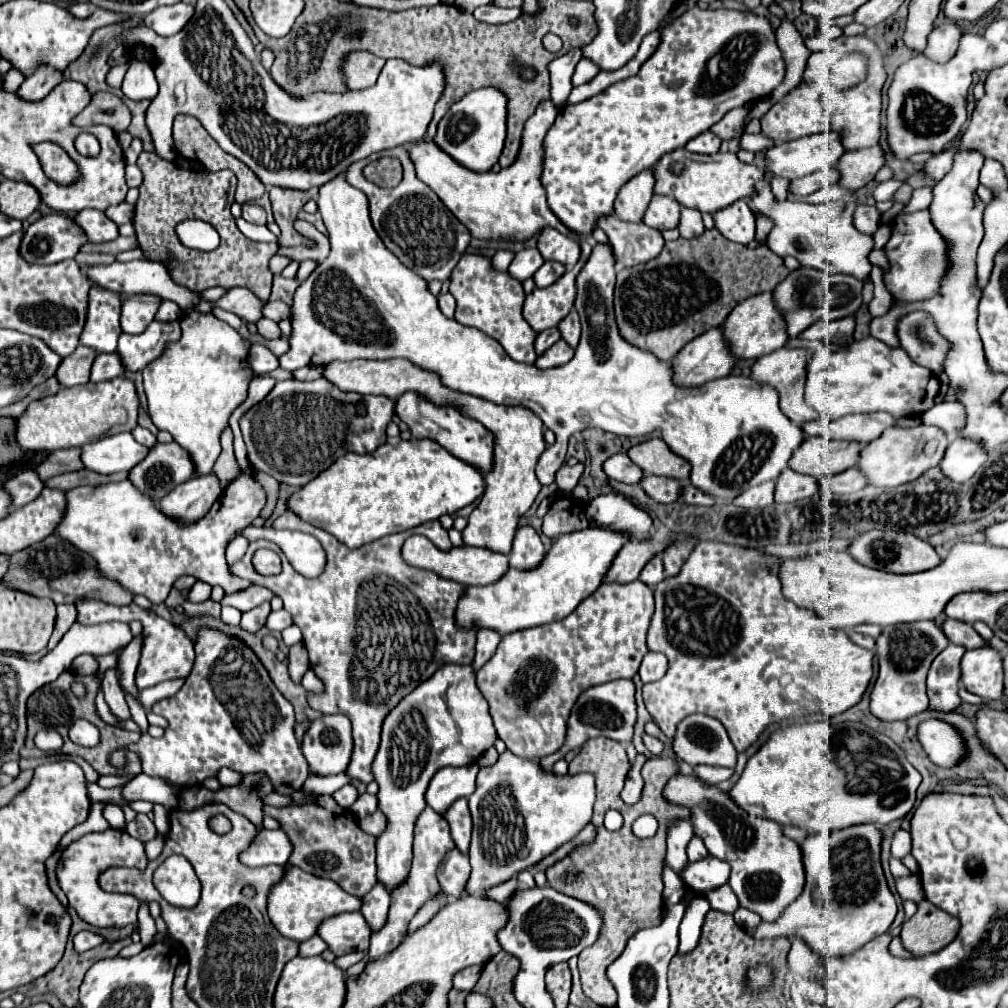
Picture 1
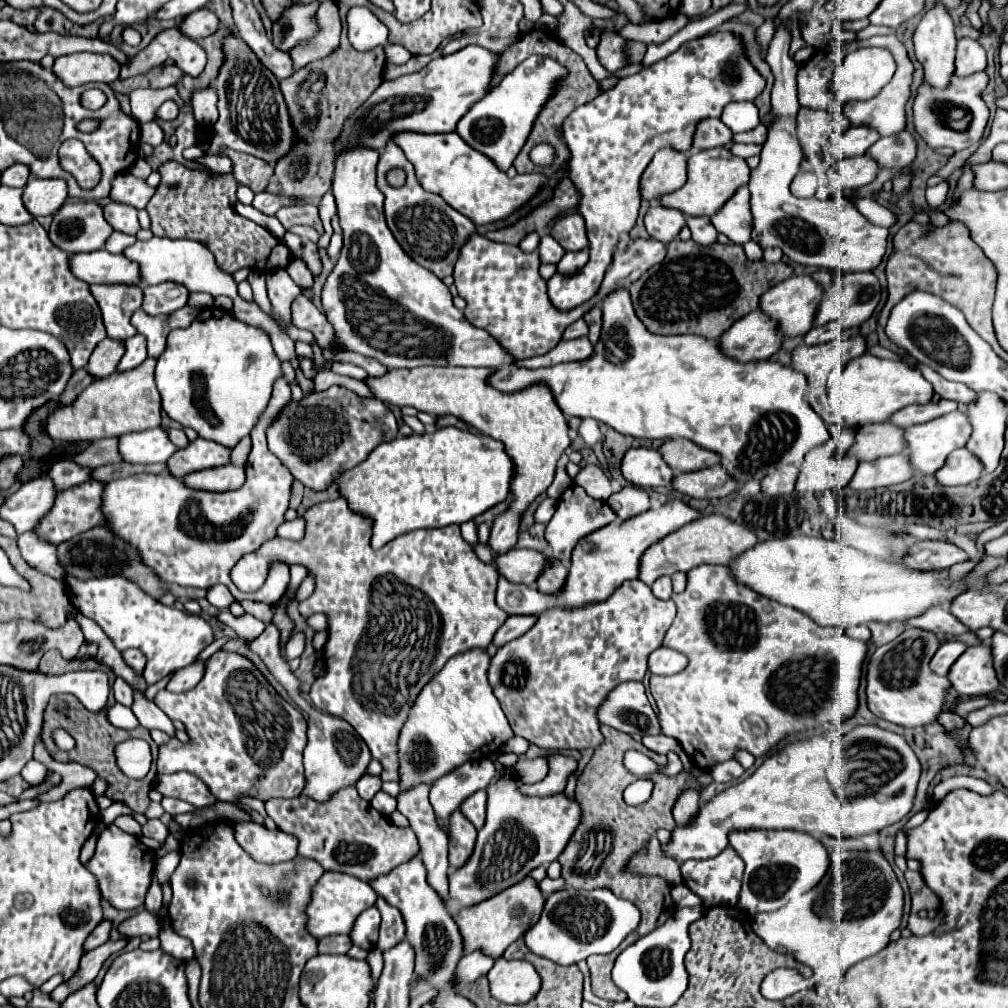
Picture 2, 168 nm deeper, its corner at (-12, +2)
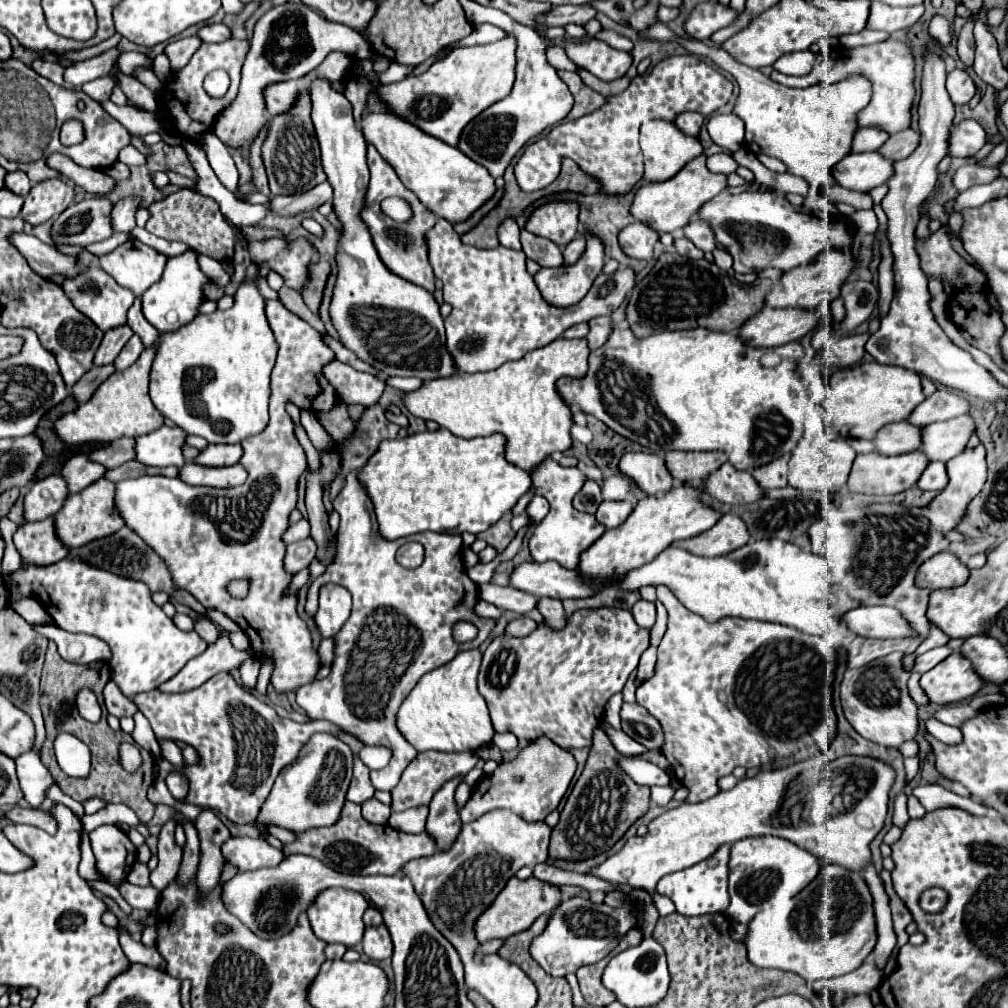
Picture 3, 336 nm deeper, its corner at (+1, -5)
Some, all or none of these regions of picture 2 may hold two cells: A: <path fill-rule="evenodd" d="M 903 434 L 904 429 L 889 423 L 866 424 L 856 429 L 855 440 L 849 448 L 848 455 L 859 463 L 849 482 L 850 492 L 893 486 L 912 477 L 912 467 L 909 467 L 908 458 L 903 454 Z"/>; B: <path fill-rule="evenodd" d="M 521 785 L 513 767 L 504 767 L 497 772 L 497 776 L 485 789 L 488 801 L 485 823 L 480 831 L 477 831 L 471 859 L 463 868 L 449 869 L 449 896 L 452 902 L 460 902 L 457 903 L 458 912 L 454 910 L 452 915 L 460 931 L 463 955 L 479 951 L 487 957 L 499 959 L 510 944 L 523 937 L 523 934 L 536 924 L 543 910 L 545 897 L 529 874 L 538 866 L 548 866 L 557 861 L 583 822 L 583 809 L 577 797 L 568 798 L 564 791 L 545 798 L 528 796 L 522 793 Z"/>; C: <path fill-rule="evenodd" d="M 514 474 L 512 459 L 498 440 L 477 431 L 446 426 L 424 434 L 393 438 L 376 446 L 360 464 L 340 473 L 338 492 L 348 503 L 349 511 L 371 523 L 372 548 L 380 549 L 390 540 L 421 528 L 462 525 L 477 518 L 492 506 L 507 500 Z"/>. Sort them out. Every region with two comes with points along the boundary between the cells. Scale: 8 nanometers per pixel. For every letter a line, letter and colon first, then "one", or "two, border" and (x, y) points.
A: two, border (902, 453), (883, 455), (877, 459), (861, 461), (859, 463)
B: two, border (528, 877), (524, 877), (489, 898), (471, 905), (458, 907)
C: one

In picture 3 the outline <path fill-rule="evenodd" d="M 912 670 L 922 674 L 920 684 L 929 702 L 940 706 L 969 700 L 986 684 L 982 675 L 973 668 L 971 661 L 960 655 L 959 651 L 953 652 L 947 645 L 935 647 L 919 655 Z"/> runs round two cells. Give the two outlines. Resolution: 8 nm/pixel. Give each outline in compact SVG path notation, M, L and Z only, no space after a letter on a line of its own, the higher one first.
M947 645L935 647L917 657L912 672L921 674L927 673L927 671L938 666L939 663L942 663L943 660L947 659L947 657L953 653L954 652L947 647Z
M954 651L938 666L922 674L920 684L930 703L944 706L969 700L981 690L986 681L982 679L982 675L979 675L978 671L975 671L969 659L960 655L959 651Z

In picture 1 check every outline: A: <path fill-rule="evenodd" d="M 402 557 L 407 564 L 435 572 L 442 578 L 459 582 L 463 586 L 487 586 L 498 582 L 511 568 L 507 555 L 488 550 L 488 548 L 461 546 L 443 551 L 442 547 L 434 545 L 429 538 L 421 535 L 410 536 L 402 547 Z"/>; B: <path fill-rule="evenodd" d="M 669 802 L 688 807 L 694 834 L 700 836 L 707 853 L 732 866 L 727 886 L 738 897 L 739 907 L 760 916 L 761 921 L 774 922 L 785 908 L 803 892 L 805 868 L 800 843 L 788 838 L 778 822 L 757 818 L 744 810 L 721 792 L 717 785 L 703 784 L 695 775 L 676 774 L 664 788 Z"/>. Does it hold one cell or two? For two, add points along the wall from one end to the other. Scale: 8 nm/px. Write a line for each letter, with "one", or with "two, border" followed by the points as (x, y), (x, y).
A: one
B: one

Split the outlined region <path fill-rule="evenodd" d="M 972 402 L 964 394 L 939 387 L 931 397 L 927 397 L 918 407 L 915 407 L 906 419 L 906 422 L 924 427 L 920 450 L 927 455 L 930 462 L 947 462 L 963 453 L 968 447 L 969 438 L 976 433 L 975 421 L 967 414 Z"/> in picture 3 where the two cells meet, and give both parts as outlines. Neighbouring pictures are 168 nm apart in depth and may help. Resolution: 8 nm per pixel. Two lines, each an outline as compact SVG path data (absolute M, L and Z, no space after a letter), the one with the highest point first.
M939 387L931 397L927 397L915 407L906 422L925 428L931 423L948 421L967 414L972 402L964 394Z
M969 414L926 425L922 431L924 455L932 461L947 462L968 447L969 438L975 432L975 421Z

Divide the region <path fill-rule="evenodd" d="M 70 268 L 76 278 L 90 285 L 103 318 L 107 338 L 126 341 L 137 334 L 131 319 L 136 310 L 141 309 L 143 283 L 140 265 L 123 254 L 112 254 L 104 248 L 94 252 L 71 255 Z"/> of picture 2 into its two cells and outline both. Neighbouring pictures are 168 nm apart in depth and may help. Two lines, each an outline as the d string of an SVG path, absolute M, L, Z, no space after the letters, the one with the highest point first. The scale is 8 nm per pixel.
M104 248L94 252L71 255L70 268L83 282L101 285L142 287L140 265L123 254L112 254Z
M91 284L94 296L103 318L107 338L126 341L137 334L131 319L141 309L143 289L138 286Z

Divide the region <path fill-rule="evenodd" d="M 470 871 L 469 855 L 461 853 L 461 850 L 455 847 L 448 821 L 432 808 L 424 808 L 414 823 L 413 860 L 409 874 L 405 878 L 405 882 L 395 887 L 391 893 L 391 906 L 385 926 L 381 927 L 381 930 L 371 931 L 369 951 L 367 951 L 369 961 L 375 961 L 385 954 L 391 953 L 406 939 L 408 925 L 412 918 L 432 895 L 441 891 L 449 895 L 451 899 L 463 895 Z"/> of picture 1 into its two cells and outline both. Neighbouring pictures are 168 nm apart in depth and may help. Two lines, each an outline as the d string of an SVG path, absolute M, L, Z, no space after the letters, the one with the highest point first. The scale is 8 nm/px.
M430 807L424 808L416 818L413 833L413 860L409 874L405 882L395 887L391 893L391 906L388 911L388 918L381 930L371 931L369 937L369 961L382 958L385 954L391 953L399 944L406 939L408 925L416 912L423 904L429 901L432 895L441 892L437 879L438 865L442 863L445 854L454 849L454 841L450 835L450 825L443 818L443 815L436 813Z
M454 847L445 854L442 863L438 865L437 879L441 891L451 899L463 895L470 871L468 853L461 853L461 850Z

